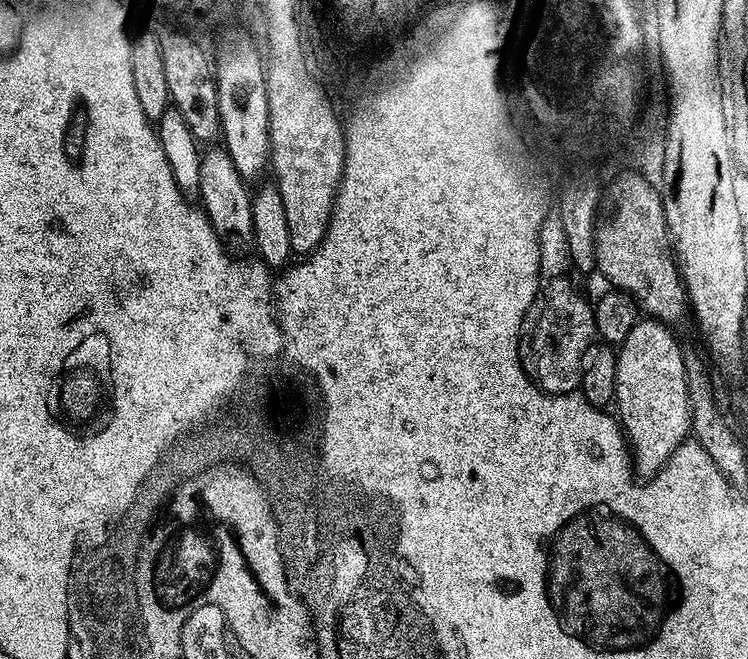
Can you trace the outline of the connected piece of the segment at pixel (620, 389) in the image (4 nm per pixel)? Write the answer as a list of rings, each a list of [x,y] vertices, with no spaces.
[[[651,318],[637,319],[634,330],[618,345],[616,354],[616,398],[614,412],[624,429],[635,475],[652,478],[659,473],[679,444],[689,439],[692,427],[692,403],[688,401],[688,381],[684,369],[685,349],[680,348],[671,327]]]

